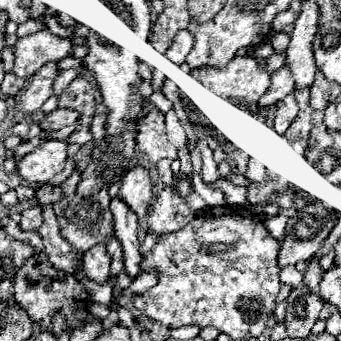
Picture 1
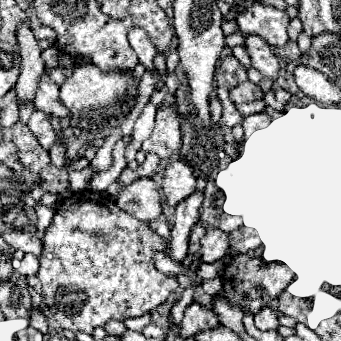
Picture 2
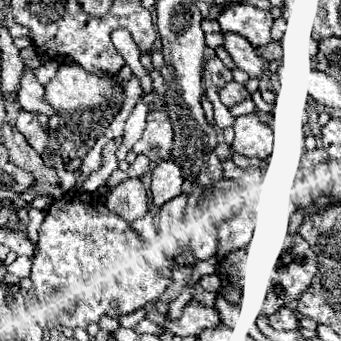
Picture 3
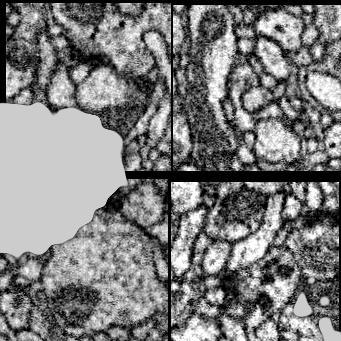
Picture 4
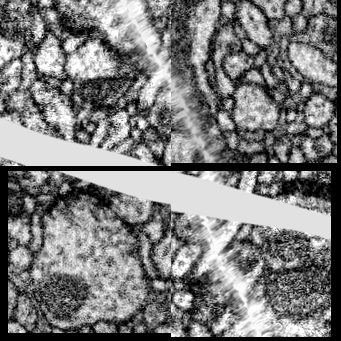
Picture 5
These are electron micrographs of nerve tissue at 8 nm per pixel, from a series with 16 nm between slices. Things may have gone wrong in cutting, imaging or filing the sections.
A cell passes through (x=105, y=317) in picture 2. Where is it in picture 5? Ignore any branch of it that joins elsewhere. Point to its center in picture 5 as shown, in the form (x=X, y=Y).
(x=87, y=271)

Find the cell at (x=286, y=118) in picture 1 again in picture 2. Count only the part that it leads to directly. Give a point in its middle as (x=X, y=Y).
(x=40, y=126)

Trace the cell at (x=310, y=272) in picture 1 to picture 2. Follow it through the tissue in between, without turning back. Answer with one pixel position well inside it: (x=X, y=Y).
(x=5, y=270)

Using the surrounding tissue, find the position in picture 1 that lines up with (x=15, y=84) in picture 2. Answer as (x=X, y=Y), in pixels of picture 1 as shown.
(x=316, y=66)

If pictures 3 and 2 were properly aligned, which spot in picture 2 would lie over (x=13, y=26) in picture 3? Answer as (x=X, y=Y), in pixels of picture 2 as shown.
(x=36, y=27)

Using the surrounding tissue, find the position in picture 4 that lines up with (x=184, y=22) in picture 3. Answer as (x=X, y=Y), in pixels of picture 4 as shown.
(x=217, y=27)

